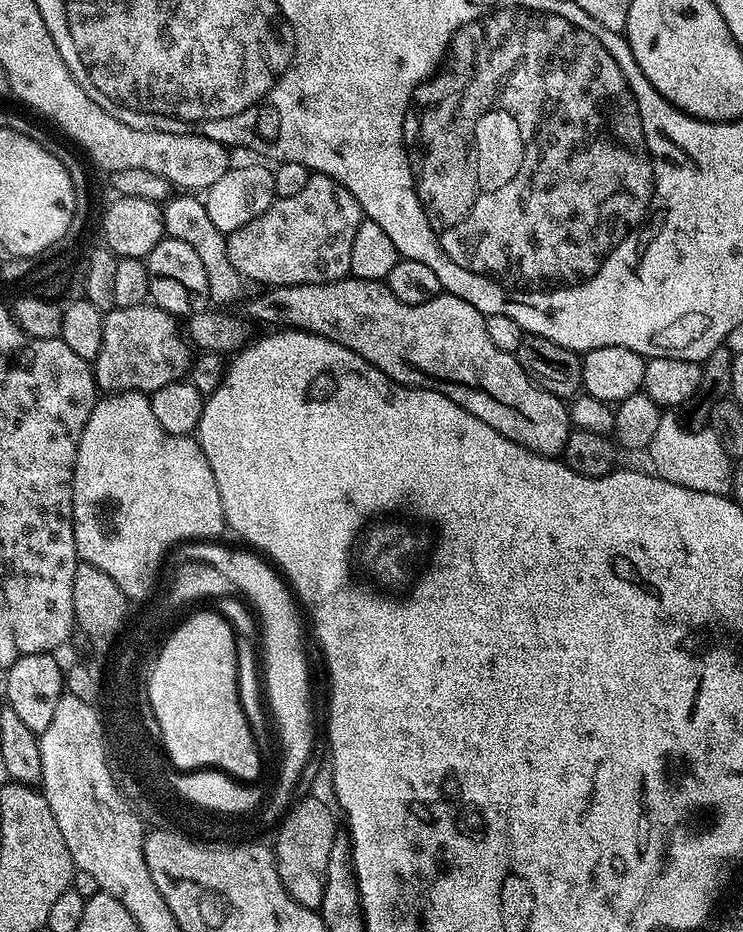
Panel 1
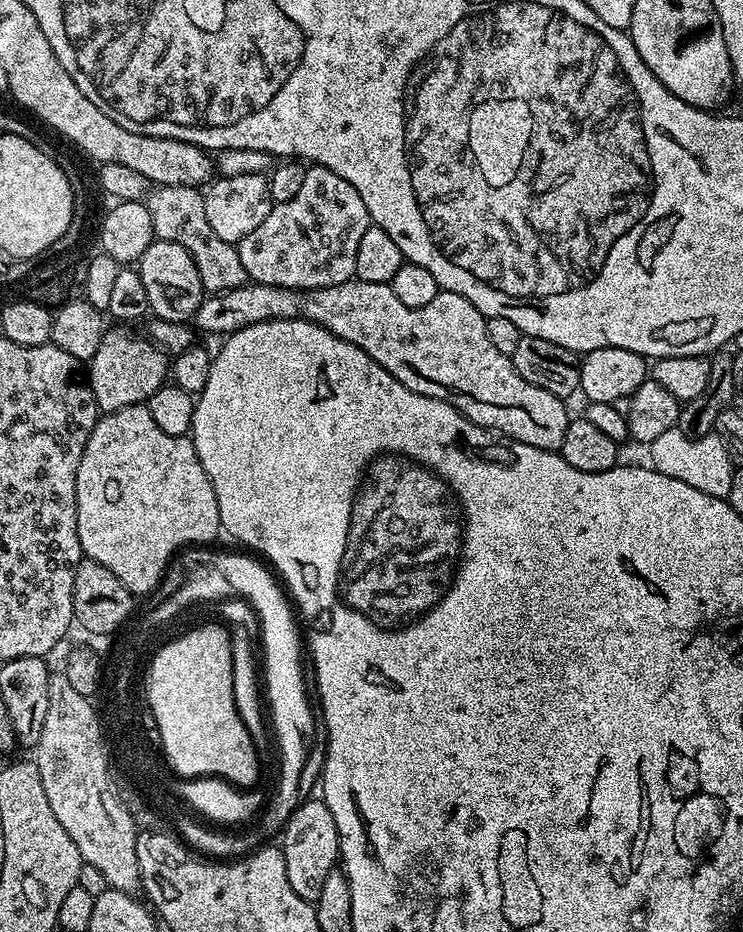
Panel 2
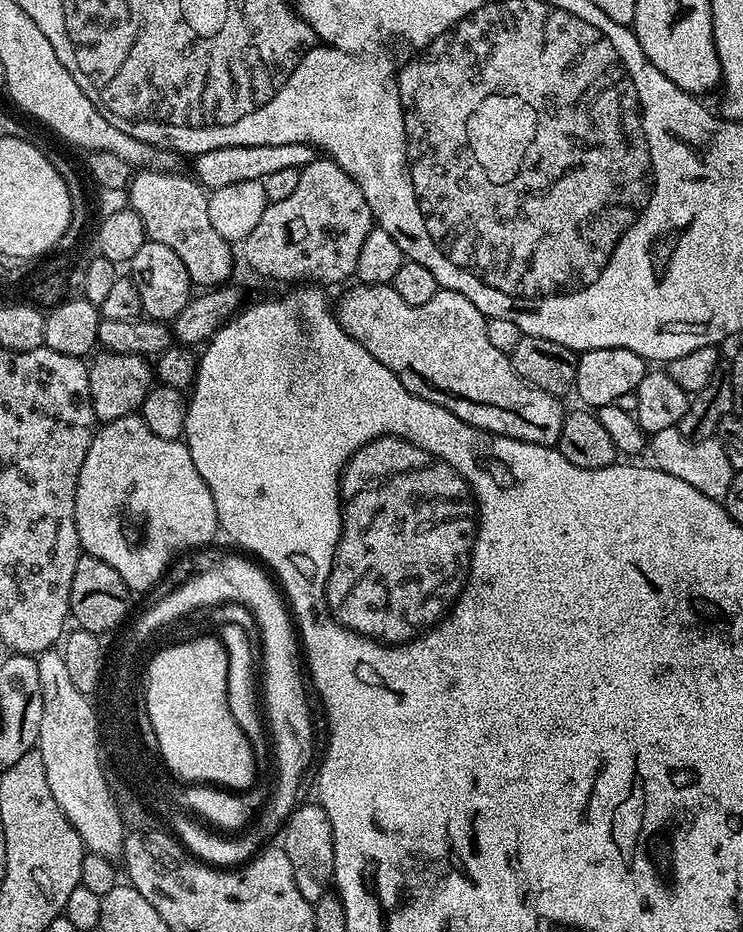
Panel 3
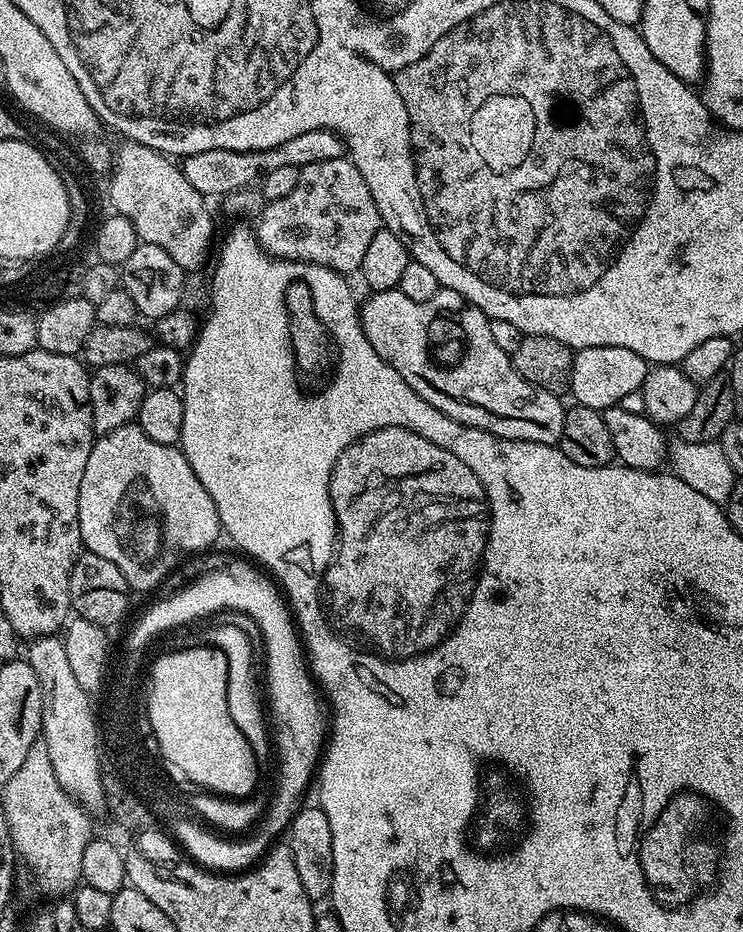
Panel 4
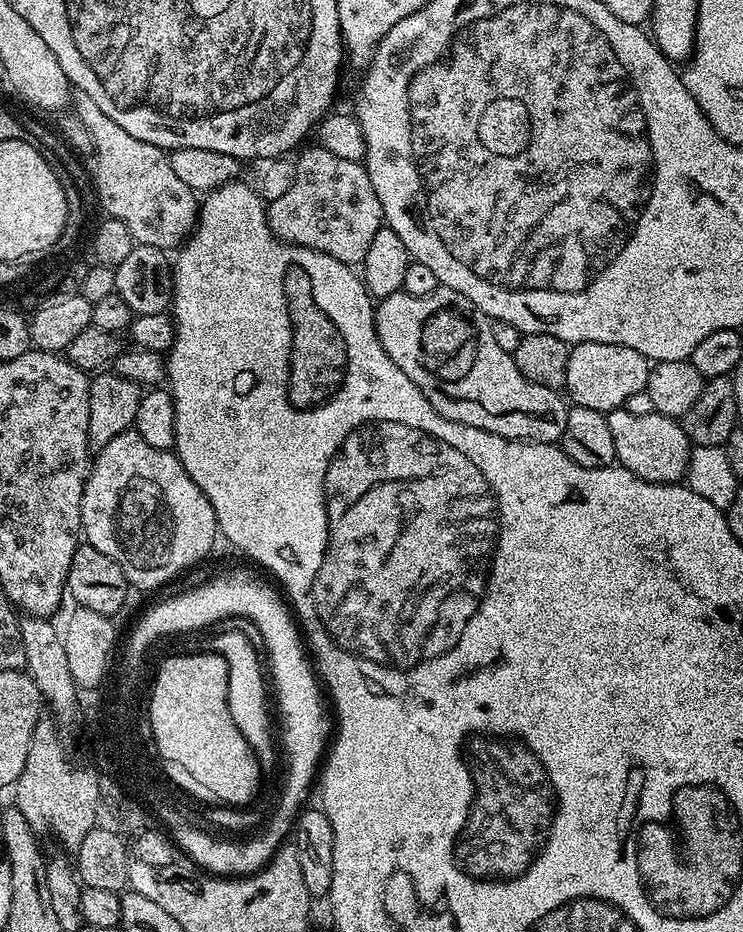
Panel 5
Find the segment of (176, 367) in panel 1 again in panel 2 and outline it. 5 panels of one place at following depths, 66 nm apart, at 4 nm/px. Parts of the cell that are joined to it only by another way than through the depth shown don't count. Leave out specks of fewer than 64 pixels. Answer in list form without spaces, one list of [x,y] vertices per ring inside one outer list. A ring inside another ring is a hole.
[[[124,326],[112,327],[105,331],[102,346],[98,346],[94,358],[86,364],[86,379],[101,413],[147,402],[159,388],[164,387],[170,376],[169,357],[147,335],[127,332]]]

